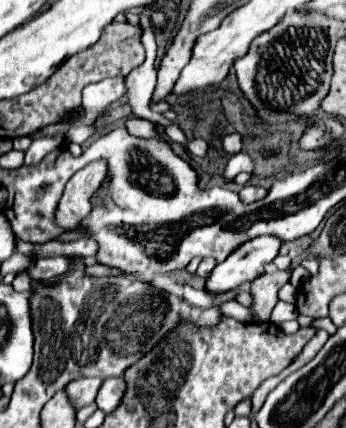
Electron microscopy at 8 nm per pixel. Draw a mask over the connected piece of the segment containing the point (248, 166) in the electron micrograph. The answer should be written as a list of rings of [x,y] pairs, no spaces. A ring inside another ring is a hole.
[[[239,152],[239,154],[233,154],[227,162],[227,168],[225,168],[225,178],[227,180],[233,180],[239,172],[245,172],[245,170],[251,170],[253,172],[255,168],[255,162],[253,158],[247,154],[247,152]]]

